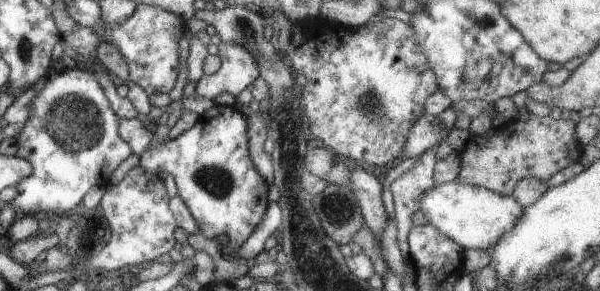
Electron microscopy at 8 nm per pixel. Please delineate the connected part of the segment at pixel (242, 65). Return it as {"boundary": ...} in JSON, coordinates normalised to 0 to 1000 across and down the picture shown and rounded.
{"boundary":[[[365,144],[362,192],[367,227],[358,251],[338,254],[327,278],[325,326],[348,340],[368,316],[382,316],[392,333],[400,313],[433,258],[425,199],[397,148]]]}

